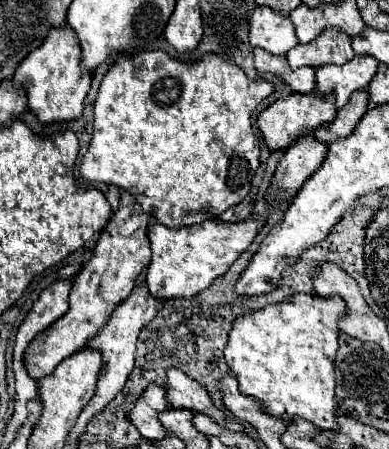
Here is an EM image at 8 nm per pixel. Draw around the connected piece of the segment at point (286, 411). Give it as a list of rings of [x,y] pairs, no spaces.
[[[299,293],[281,303],[237,317],[225,347],[225,361],[239,381],[239,391],[261,401],[265,411],[279,419],[285,419],[285,415],[287,421],[301,417],[323,431],[337,431],[339,407],[335,399],[335,355],[339,349],[339,319],[343,319],[347,313],[347,305],[341,297],[323,299],[317,295]]]

